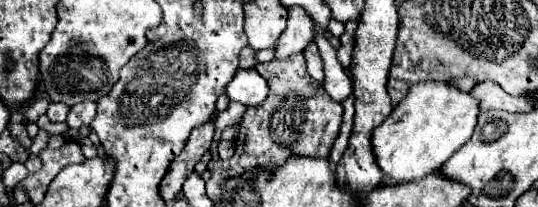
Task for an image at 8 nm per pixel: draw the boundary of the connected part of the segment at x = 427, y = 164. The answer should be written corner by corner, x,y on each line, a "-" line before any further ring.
422,81
410,87
408,95
394,107
382,125
372,133
376,163
390,183
406,183
432,175
456,149
460,149
476,127
480,101
460,91
450,81

